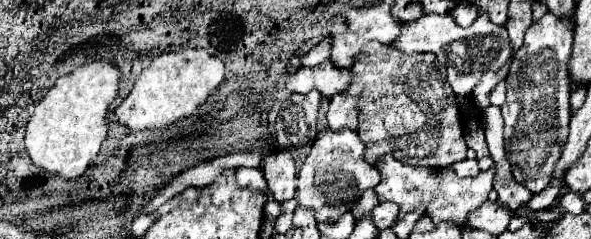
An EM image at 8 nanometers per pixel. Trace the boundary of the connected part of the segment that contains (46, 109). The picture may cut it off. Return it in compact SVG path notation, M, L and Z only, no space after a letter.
M93 61L55 81L45 97L35 103L25 129L25 149L35 167L63 179L77 179L85 173L107 135L109 107L117 99L119 77L111 63Z

